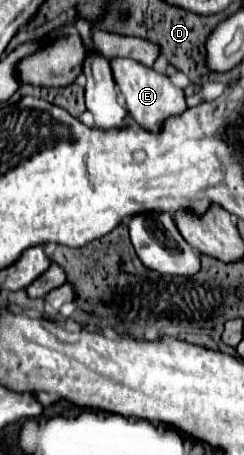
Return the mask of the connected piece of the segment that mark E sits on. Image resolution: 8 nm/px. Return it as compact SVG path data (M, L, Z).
M113 57L111 61L111 71L113 71L113 79L125 99L127 111L129 115L135 119L135 123L151 133L159 133L161 123L177 113L183 113L187 109L185 105L185 95L179 87L175 87L167 75L159 75L153 69L133 61L133 59L121 59L121 57Z

